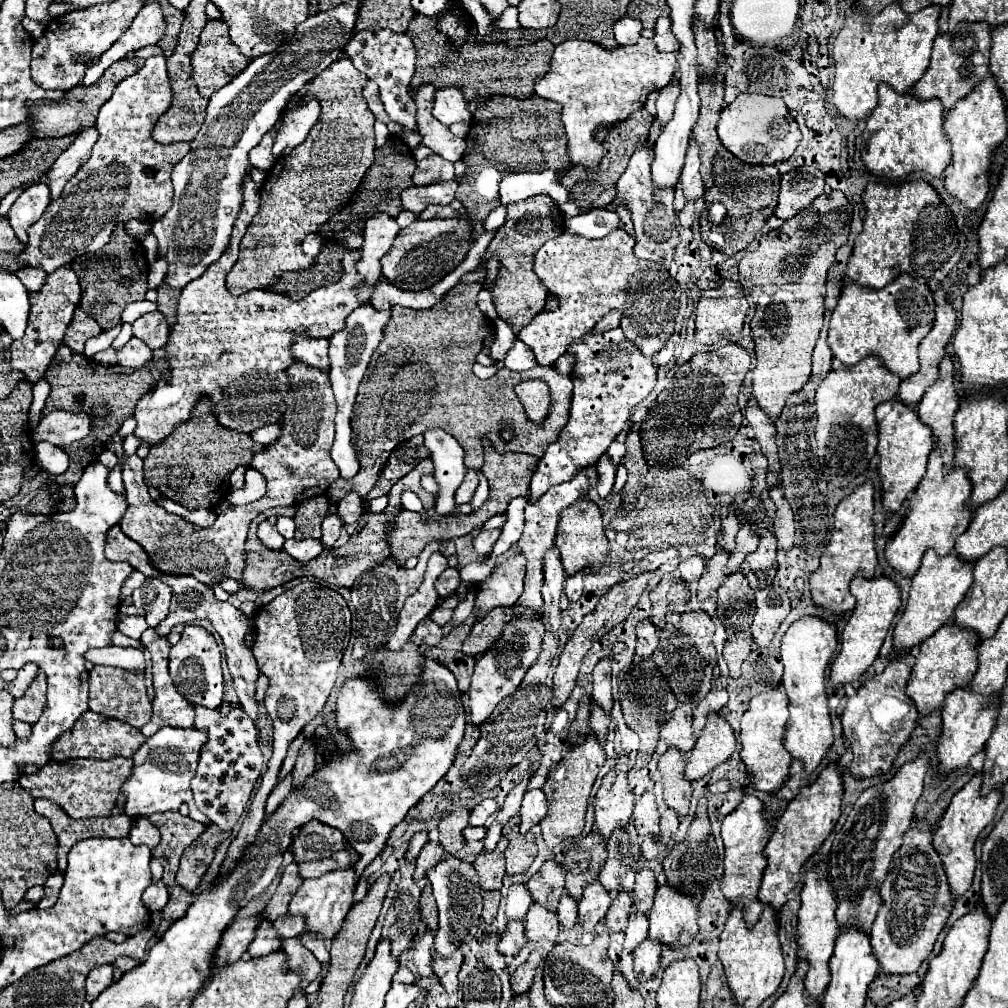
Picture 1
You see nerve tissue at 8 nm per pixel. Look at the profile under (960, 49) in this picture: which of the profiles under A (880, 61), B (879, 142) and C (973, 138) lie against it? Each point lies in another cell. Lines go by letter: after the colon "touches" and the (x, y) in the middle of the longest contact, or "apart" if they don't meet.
A: touches (928, 64)
B: touches (929, 99)
C: touches (968, 94)

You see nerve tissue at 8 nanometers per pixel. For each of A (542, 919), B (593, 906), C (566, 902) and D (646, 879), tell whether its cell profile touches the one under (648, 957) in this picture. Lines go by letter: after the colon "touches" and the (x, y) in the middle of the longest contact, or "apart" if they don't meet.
A: apart
B: apart
C: apart
D: apart

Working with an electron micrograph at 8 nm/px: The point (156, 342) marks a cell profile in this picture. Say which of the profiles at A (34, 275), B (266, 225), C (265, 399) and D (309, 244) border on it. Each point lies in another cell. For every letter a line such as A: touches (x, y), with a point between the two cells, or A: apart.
A: apart
B: apart
C: touches (168, 337)
D: apart

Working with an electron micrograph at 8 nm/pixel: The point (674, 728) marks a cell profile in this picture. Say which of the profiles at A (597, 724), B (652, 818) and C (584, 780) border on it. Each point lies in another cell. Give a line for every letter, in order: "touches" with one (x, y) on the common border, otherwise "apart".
A: apart
B: apart
C: apart

